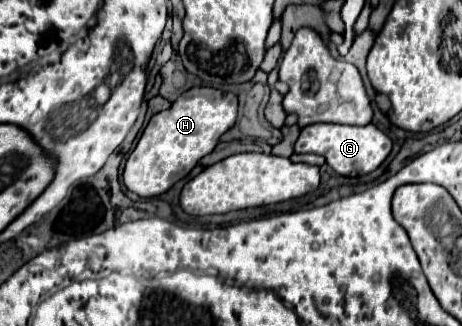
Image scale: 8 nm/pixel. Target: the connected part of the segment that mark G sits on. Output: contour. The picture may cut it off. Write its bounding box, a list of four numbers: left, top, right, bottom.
[294,123,392,177]

